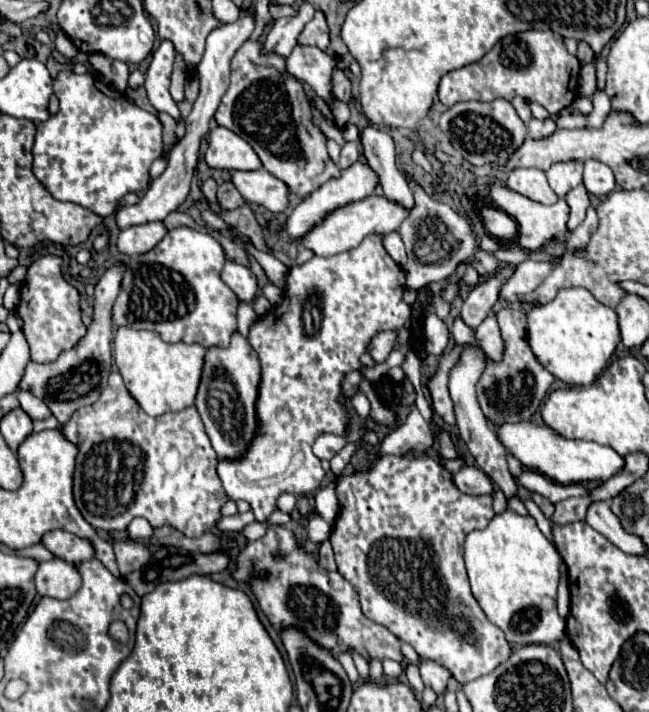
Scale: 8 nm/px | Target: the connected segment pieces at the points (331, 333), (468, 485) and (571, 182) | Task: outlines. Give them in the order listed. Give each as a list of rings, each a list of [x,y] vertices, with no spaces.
[[[367,235],[359,249],[351,249],[331,257],[313,257],[303,265],[295,265],[287,273],[287,287],[281,305],[273,313],[259,317],[249,329],[249,343],[261,361],[261,383],[255,403],[257,435],[249,441],[247,451],[237,459],[217,465],[217,475],[229,499],[245,499],[255,511],[255,519],[263,521],[275,511],[275,499],[281,493],[299,493],[297,489],[317,489],[325,479],[321,461],[313,455],[311,445],[321,433],[343,435],[347,427],[347,411],[339,401],[341,379],[347,371],[359,369],[359,357],[367,351],[371,337],[385,329],[401,329],[409,319],[409,305],[403,303],[405,273],[383,249],[381,235]]]
[[[477,467],[459,469],[453,475],[453,483],[457,485],[461,493],[467,493],[467,495],[489,495],[491,493],[489,477]]]
[[[563,161],[563,163],[553,163],[551,169],[547,171],[547,179],[551,189],[563,197],[567,191],[570,191],[582,183],[584,164],[580,161]]]

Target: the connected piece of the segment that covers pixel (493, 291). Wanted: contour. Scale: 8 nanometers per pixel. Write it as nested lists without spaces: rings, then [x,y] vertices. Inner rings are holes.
[[[509,265],[507,271],[499,271],[499,275],[495,275],[495,279],[487,279],[483,283],[479,283],[477,287],[473,287],[473,291],[469,293],[469,297],[465,299],[463,307],[461,307],[461,319],[475,331],[483,319],[497,307],[497,295],[499,295],[499,283],[503,283],[503,279],[507,279],[507,275],[511,275],[511,271],[515,269],[515,265]]]

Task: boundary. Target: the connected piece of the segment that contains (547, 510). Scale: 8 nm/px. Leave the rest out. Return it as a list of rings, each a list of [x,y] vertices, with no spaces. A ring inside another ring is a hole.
[[[531,493],[531,499],[539,505],[539,509],[543,511],[543,515],[545,515],[547,519],[551,519],[551,515],[553,515],[553,511],[555,511],[555,505],[553,505],[549,499],[545,499],[543,495],[539,495],[539,493]]]

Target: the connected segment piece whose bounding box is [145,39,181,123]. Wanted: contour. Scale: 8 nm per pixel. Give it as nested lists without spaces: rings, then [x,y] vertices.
[[[169,39],[161,41],[161,45],[153,51],[151,65],[145,73],[145,89],[151,105],[157,111],[169,113],[177,123],[181,121],[181,111],[177,103],[169,95],[169,77],[173,69],[173,59],[175,59],[175,47]]]

